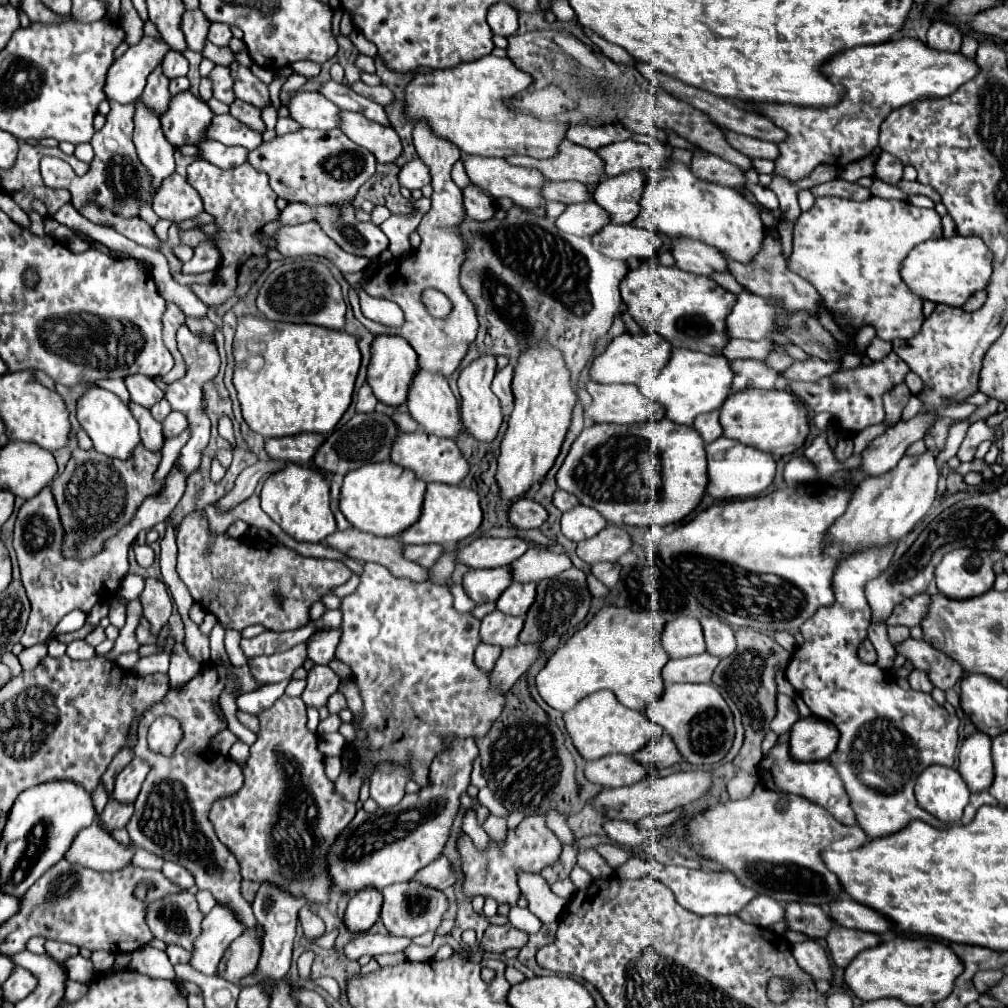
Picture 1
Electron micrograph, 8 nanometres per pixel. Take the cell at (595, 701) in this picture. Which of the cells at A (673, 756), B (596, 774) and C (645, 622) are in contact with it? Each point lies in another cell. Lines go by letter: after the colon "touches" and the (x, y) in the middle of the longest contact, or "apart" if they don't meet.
A: touches (638, 749)
B: touches (610, 754)
C: touches (614, 696)

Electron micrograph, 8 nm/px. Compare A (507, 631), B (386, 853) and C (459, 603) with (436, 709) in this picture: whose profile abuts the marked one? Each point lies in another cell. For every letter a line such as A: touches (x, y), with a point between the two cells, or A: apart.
A: touches (479, 631)
B: touches (432, 761)
C: touches (453, 601)

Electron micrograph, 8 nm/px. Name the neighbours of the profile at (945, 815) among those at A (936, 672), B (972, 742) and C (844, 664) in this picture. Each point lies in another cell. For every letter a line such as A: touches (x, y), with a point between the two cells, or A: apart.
A: apart
B: touches (964, 780)
C: touches (916, 799)

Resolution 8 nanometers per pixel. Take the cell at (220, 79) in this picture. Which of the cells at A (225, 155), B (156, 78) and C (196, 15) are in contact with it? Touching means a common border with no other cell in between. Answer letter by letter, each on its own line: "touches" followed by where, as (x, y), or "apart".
A: apart
B: apart
C: apart

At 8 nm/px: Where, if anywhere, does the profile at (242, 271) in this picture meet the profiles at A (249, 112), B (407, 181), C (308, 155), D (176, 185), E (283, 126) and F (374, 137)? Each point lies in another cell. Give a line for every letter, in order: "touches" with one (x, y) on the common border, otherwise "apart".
A: apart
B: apart
C: touches (263, 173)
D: touches (197, 191)
E: apart
F: apart

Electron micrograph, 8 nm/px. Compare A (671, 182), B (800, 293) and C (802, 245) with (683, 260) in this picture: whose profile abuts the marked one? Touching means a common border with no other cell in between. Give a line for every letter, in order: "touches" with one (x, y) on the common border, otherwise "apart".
A: touches (705, 243)
B: touches (727, 266)
C: apart

